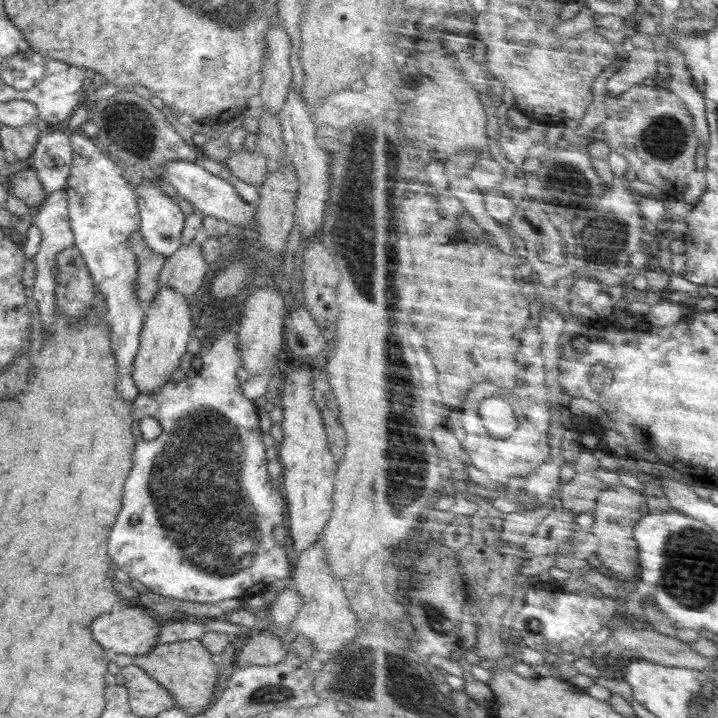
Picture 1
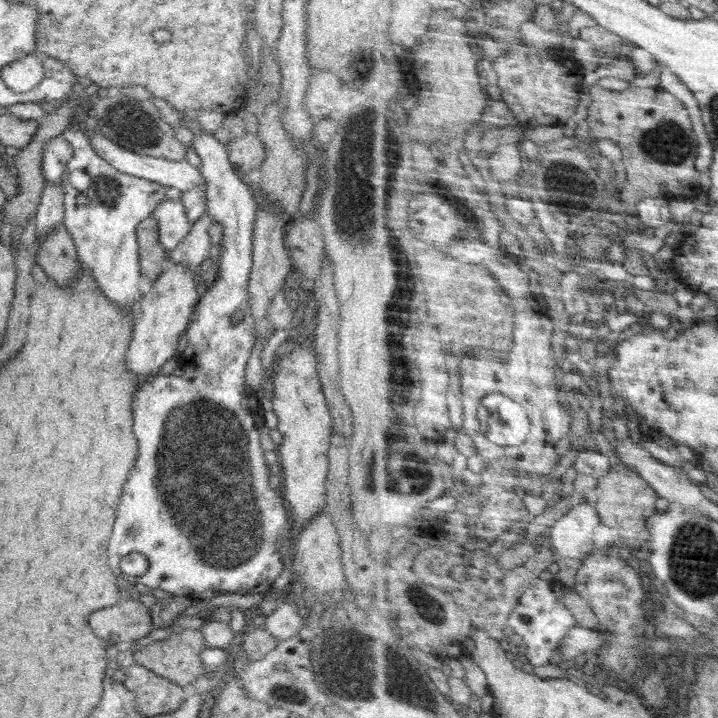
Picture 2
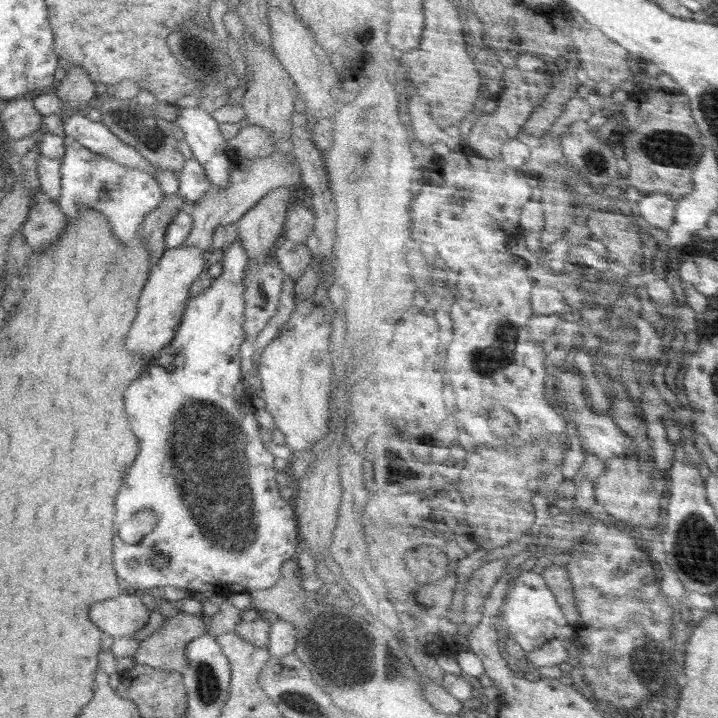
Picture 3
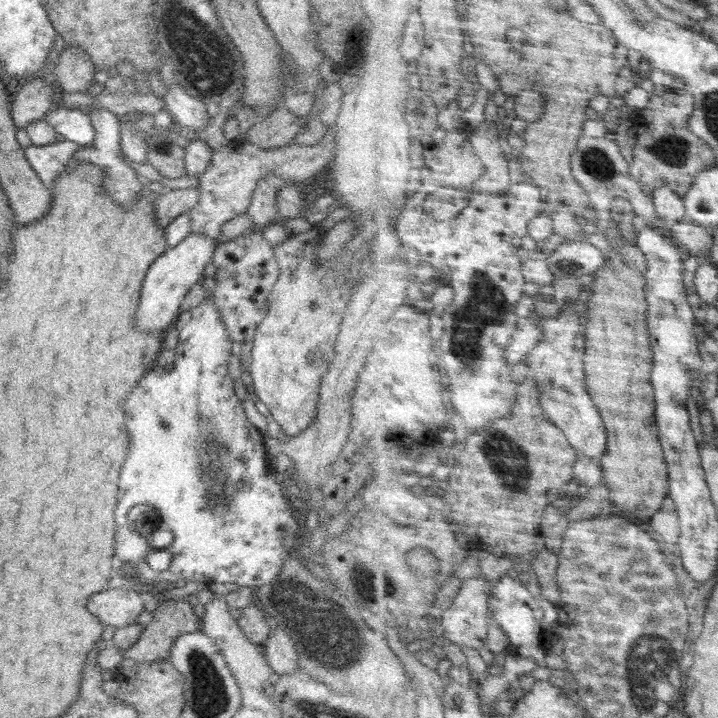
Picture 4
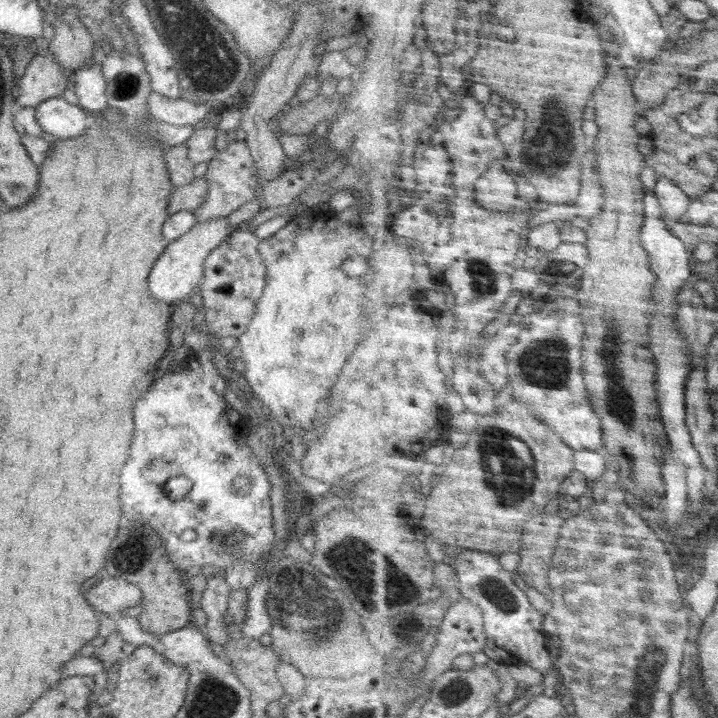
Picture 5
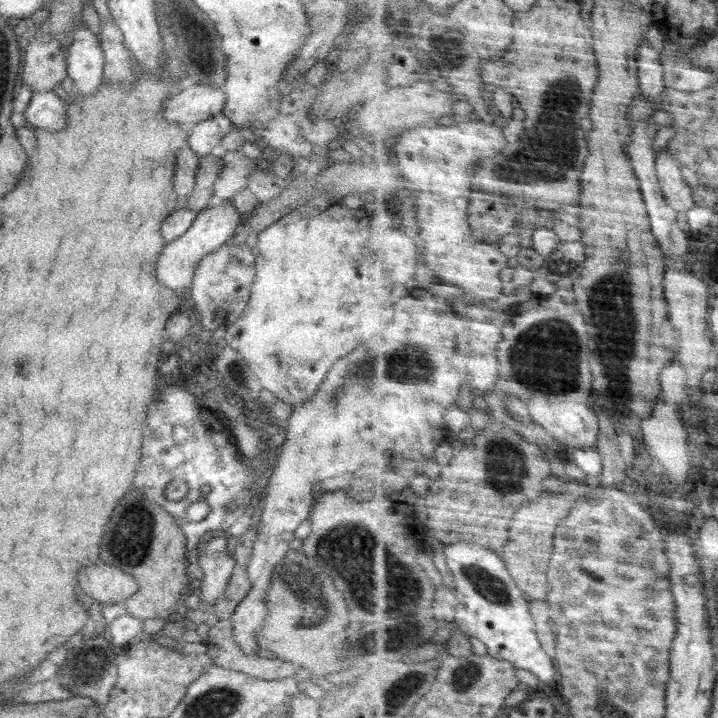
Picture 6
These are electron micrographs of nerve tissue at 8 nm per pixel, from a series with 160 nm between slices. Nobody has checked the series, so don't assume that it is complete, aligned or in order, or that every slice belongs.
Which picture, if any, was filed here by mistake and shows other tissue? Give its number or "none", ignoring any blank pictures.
none

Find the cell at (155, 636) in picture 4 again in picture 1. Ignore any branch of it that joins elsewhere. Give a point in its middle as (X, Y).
(185, 669)

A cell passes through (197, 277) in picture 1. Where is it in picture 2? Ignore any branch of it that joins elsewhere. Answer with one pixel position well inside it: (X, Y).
(193, 252)

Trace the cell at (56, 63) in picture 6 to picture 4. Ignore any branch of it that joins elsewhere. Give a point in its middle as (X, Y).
(34, 103)

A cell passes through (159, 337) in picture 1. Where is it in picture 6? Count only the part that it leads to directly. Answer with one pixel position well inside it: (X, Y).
(213, 228)

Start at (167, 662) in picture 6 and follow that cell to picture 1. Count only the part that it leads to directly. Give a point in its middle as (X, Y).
(147, 698)

